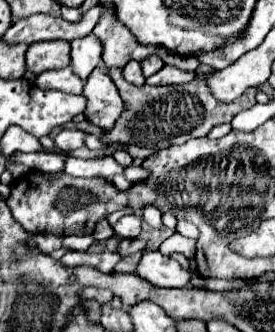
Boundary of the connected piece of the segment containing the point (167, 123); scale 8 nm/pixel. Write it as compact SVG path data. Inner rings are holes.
M111 70L109 76L113 78L115 86L119 88L119 94L125 102L125 112L119 118L119 122L113 126L113 130L107 132L107 140L105 142L123 142L123 144L135 144L135 146L143 146L143 148L167 148L173 144L183 144L191 138L203 138L209 134L209 130L217 124L225 124L231 122L241 110L247 110L251 106L257 104L255 94L257 90L247 90L247 94L243 94L243 98L231 102L231 104L223 104L217 102L205 82L201 78L195 78L193 82L187 84L179 84L179 86L131 86L121 70Z

